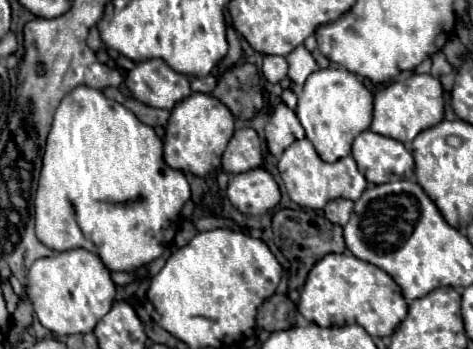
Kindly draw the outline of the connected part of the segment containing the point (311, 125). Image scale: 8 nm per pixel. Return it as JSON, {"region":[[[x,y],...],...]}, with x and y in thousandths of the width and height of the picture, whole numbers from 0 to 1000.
{"region":[[[723,192],[672,198],[647,226],[643,261],[630,272],[626,330],[647,370],[651,404],[685,461],[706,467],[740,444],[748,393],[774,375],[786,352],[786,284],[786,261],[770,249],[748,209]]]}

